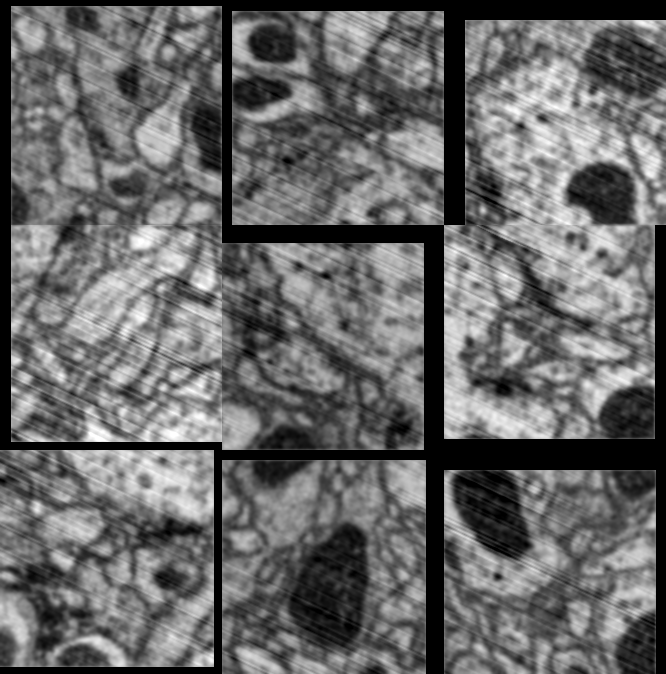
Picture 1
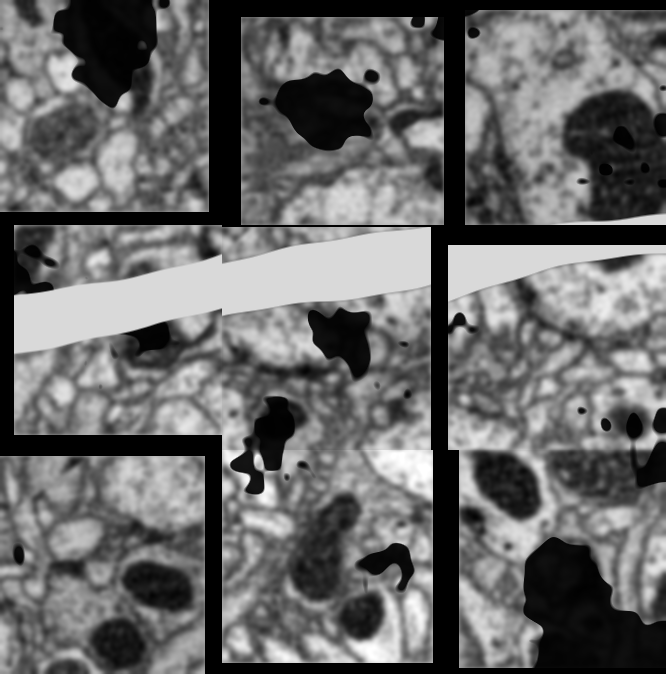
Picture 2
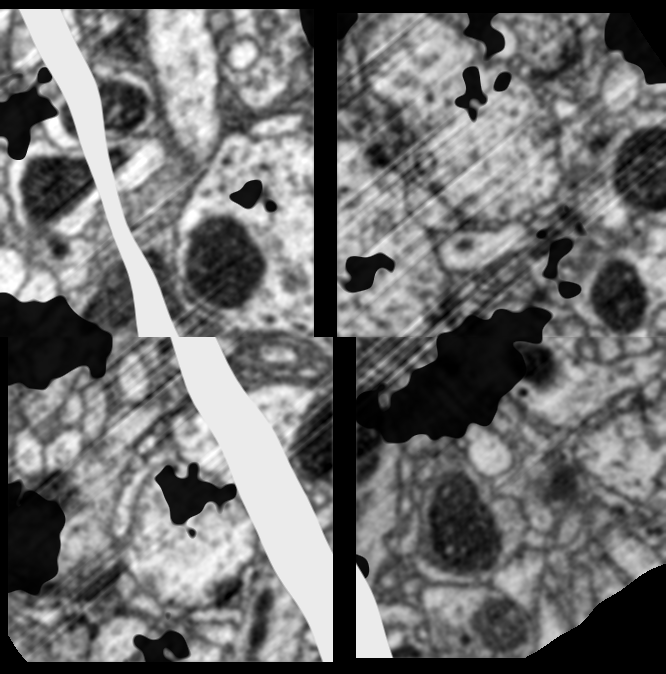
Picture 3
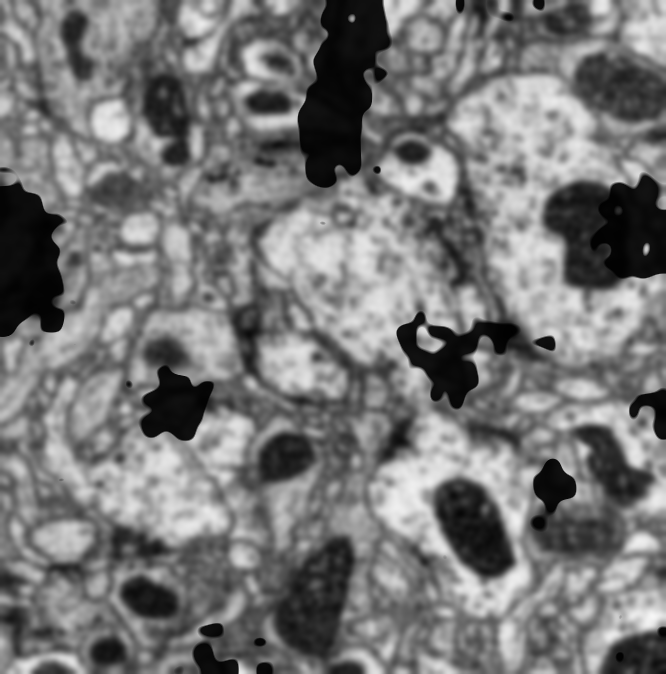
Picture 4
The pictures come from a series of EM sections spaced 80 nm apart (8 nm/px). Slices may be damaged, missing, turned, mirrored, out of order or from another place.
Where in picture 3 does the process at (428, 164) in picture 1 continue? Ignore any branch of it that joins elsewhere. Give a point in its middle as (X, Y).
(265, 126)

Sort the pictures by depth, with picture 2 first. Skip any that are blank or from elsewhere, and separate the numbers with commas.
2, 4, 1, 3

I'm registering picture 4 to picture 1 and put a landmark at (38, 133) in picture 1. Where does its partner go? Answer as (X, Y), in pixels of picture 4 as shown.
(21, 134)

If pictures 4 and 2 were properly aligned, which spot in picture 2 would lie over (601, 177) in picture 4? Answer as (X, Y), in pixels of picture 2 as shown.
(620, 88)

